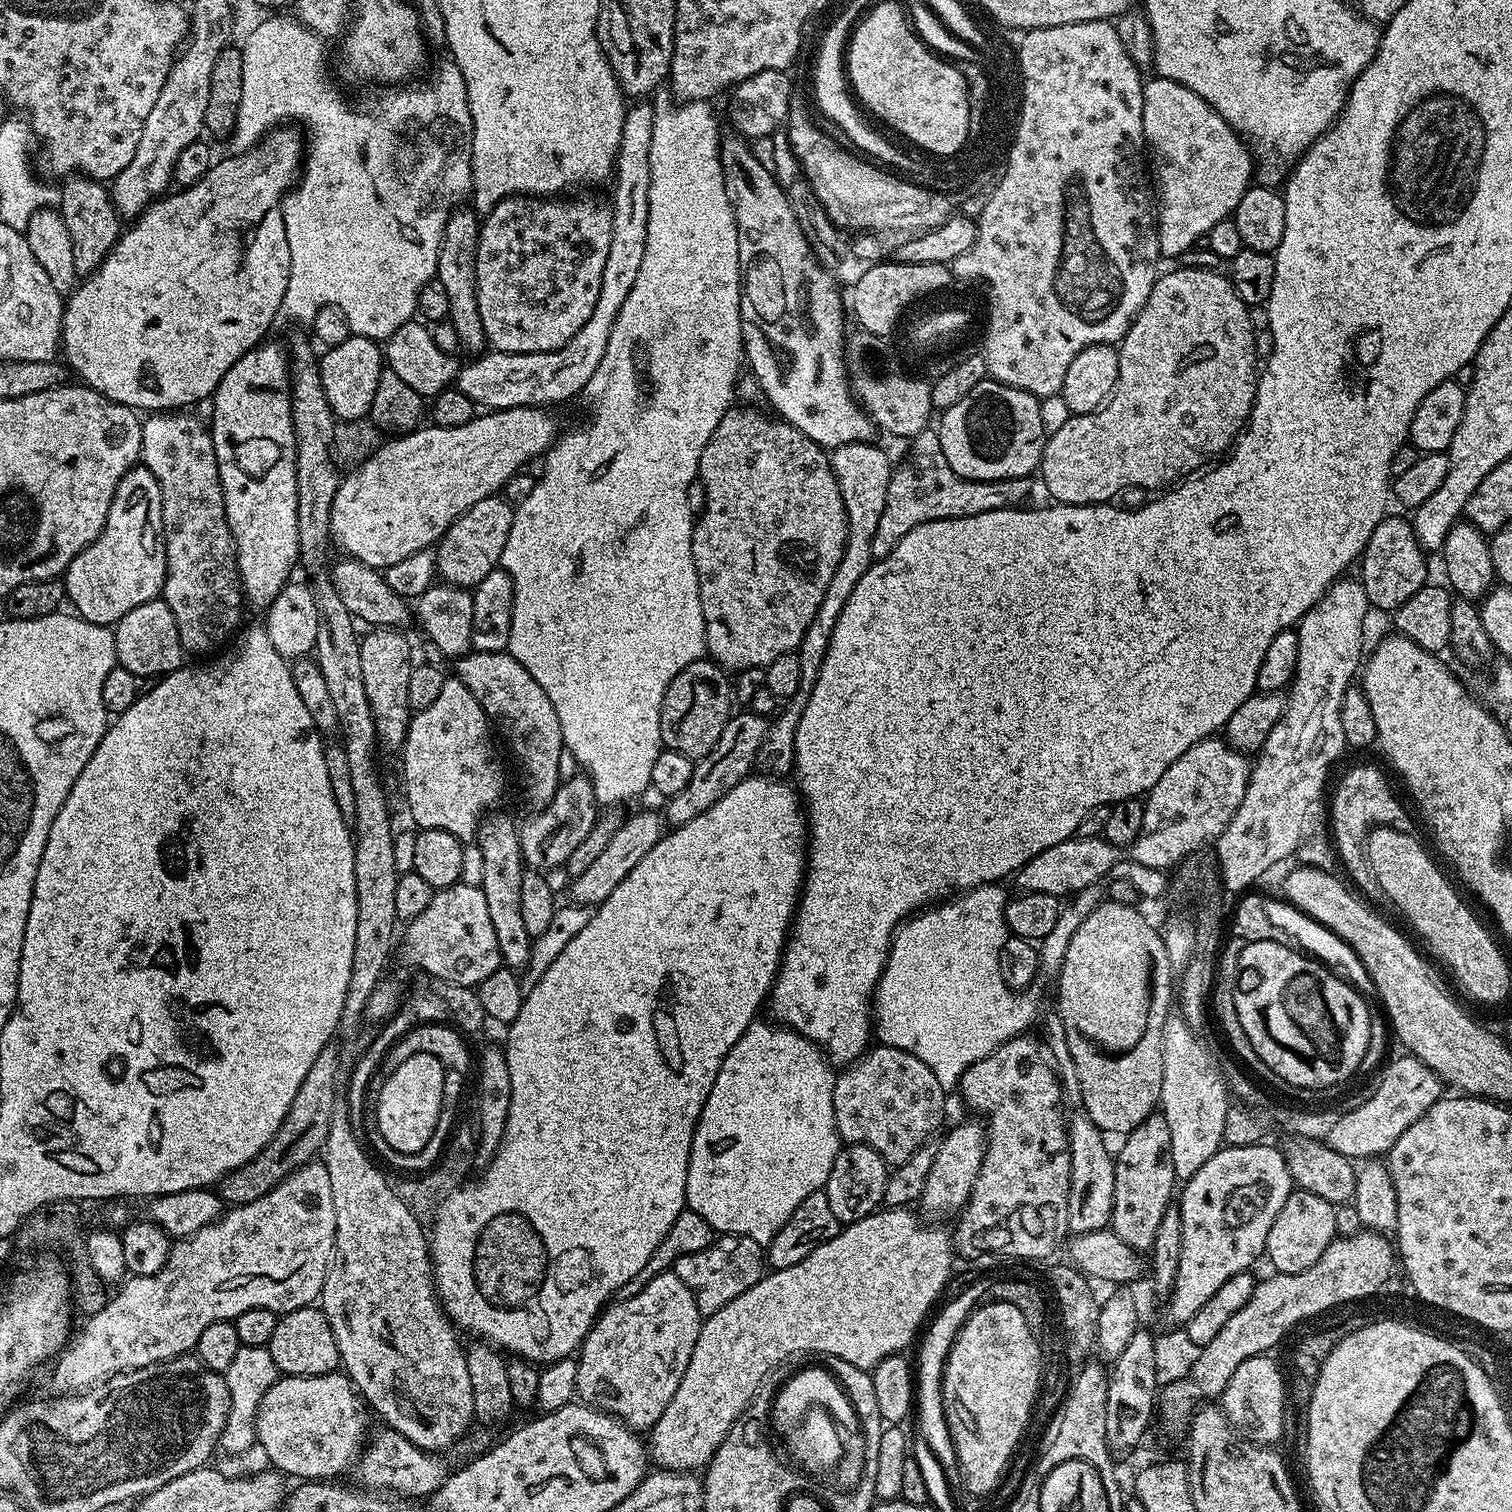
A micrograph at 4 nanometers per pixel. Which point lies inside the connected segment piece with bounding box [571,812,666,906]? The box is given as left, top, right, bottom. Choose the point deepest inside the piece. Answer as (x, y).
(637, 836)

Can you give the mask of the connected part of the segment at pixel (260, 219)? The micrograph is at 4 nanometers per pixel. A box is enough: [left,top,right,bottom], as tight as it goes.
[60,126,306,414]

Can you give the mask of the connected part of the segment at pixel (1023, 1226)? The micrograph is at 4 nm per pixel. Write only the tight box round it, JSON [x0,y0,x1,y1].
[954,1034,1071,1261]

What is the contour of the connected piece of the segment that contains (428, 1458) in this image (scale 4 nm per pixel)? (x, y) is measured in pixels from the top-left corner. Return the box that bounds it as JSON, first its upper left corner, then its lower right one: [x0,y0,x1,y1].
[354,1427,452,1496]

